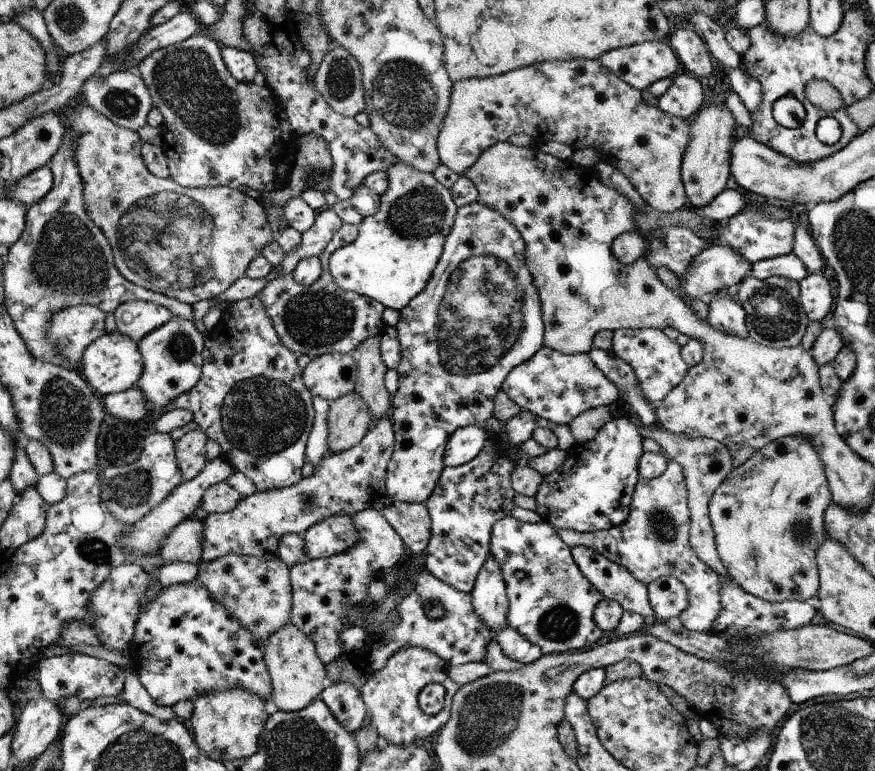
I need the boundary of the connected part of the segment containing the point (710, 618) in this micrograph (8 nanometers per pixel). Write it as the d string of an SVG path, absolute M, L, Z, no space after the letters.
M670 461L664 474L652 480L640 478L635 486L634 500L631 502L631 514L622 524L608 530L598 530L589 533L576 532L576 530L558 530L560 538L571 548L585 546L604 558L625 566L639 581L645 585L656 581L660 577L679 578L690 591L690 605L679 614L679 618L686 630L699 633L708 633L714 630L712 622L716 620L722 605L720 605L720 586L726 582L715 570L704 563L693 550L691 538L691 509L690 500L686 500L686 482L682 476L682 466L679 462Z

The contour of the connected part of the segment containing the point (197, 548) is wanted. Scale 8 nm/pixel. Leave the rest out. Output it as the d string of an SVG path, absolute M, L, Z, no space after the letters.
M188 518L168 534L161 546L161 558L168 562L185 562L198 566L202 560L202 546L204 538L203 520Z

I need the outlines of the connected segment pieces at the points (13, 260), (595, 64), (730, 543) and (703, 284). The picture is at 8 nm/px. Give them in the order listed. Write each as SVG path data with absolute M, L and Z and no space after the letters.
M66 124L63 141L59 144L58 152L51 158L54 186L46 197L35 202L34 205L28 206L24 230L21 237L10 246L10 252L6 255L3 266L5 296L2 304L10 312L16 330L23 335L28 350L36 358L60 366L64 366L65 359L59 354L59 347L51 342L47 330L51 328L54 314L67 306L94 305L100 307L100 310L104 312L114 312L126 301L150 301L165 306L174 316L178 315L193 320L193 309L190 304L181 303L166 295L139 287L120 274L115 265L113 250L107 235L100 230L99 226L96 226L86 211L83 177L79 173L79 165L75 161L75 156L75 142Z
M599 59L555 60L525 66L503 75L455 82L451 106L444 117L437 145L442 164L459 175L466 173L484 150L508 140L512 134L528 134L537 142L562 142L572 150L594 148L602 161L610 163L628 178L651 209L669 213L689 207L686 190L682 188L682 164L687 146L691 144L692 125L691 119L676 118L675 115L664 114L658 106L646 104L640 90L624 82Z
M802 436L784 437L772 441L763 449L757 450L742 466L733 468L723 484L715 490L710 502L711 523L715 531L715 543L718 547L719 557L726 564L731 582L738 585L743 591L760 597L771 603L782 601L815 601L818 592L818 550L823 545L826 534L826 510L830 508L832 493L830 483L827 481L825 466L822 462L821 452L814 446L811 439Z
M709 244L708 248L704 249L698 256L694 256L692 264L686 266L688 270L682 276L676 276L678 284L680 284L678 288L689 299L707 299L722 289L738 286L746 276L749 276L751 266L752 263L741 257L741 254L732 247Z

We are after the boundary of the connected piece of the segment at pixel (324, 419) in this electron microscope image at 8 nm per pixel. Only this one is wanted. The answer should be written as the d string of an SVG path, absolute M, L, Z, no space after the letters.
M314 396L312 406L315 412L313 427L306 444L305 459L316 468L328 451L328 422L330 401Z

